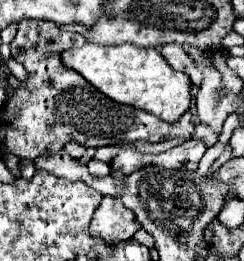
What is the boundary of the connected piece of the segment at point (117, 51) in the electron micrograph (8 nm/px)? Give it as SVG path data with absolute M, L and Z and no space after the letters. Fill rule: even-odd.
M85 44L81 48L63 52L61 62L67 68L79 72L89 84L93 84L111 100L147 110L167 122L177 122L189 110L191 80L183 72L173 70L157 48L139 48L135 44L121 46Z

